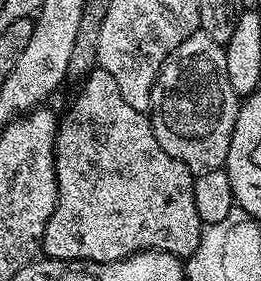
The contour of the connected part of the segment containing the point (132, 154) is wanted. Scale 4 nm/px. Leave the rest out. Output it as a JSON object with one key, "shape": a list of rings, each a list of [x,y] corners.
{"shape":[[[95,68],[79,86],[82,87],[70,111],[58,120],[54,141],[58,199],[44,228],[41,253],[47,259],[67,264],[115,262],[140,250],[163,250],[180,259],[189,259],[196,252],[204,229],[193,192],[196,176],[180,164],[180,160],[168,156],[164,148],[160,148],[149,117],[124,100],[116,79],[109,72]]]}

